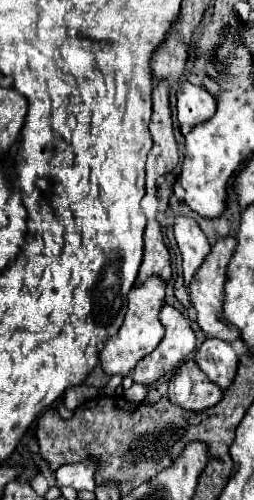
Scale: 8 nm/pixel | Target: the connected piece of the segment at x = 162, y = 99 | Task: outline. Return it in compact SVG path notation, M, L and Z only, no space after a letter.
M155 81L153 89L153 115L149 125L153 137L153 149L147 159L147 195L155 195L157 179L173 171L179 163L177 141L173 137L173 121L171 121L171 103L169 103L169 87L167 81Z

